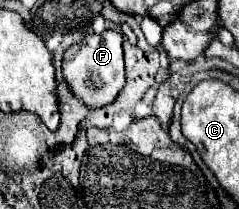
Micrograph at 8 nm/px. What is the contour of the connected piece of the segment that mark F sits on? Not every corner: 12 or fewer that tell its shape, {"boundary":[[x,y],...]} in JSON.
{"boundary":[[89,34],[63,58],[63,76],[87,106],[125,86],[123,34]]}

